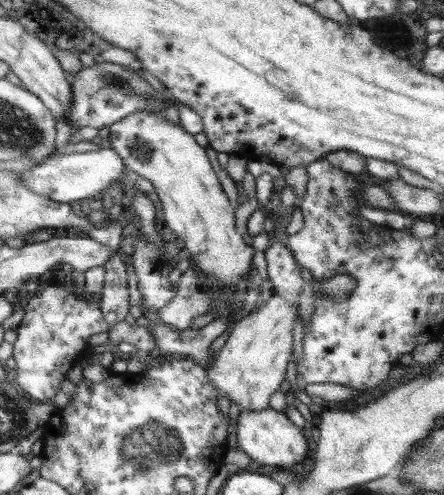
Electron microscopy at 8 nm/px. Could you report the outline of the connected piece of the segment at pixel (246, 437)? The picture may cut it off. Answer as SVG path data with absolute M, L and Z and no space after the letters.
M270 406L261 411L242 411L236 424L238 449L251 456L254 462L262 462L266 466L274 466L274 470L286 470L307 458L308 450L306 437L302 429L296 427L285 413L272 409Z

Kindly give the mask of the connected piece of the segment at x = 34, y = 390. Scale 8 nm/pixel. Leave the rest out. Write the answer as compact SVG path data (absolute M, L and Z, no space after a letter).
M46 283L28 301L22 322L15 330L18 338L13 357L17 370L13 380L31 400L45 402L56 396L68 370L88 350L88 338L108 332L107 321L99 296L68 292L54 284Z

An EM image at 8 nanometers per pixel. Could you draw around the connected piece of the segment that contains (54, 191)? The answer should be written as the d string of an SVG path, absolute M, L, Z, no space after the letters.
M104 146L98 151L84 153L68 153L60 156L51 155L39 165L29 170L17 172L21 181L36 194L42 194L58 203L73 201L96 196L108 188L111 182L122 180L128 168L118 153L110 146Z

